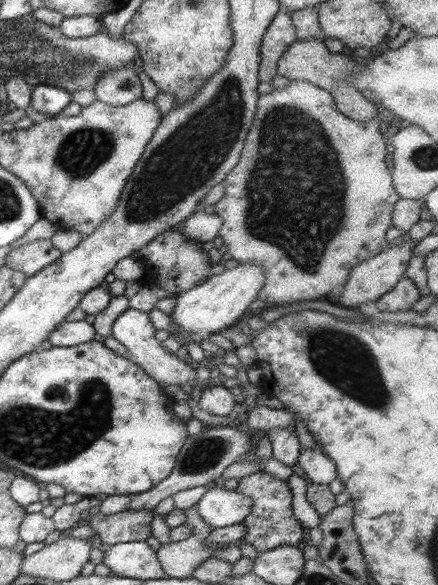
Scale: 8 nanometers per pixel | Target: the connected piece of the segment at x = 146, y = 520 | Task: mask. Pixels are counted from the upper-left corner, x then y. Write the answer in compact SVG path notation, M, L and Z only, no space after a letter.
M124 510L114 515L103 516L95 511L85 521L98 534L102 546L124 542L144 542L151 535L151 510Z

